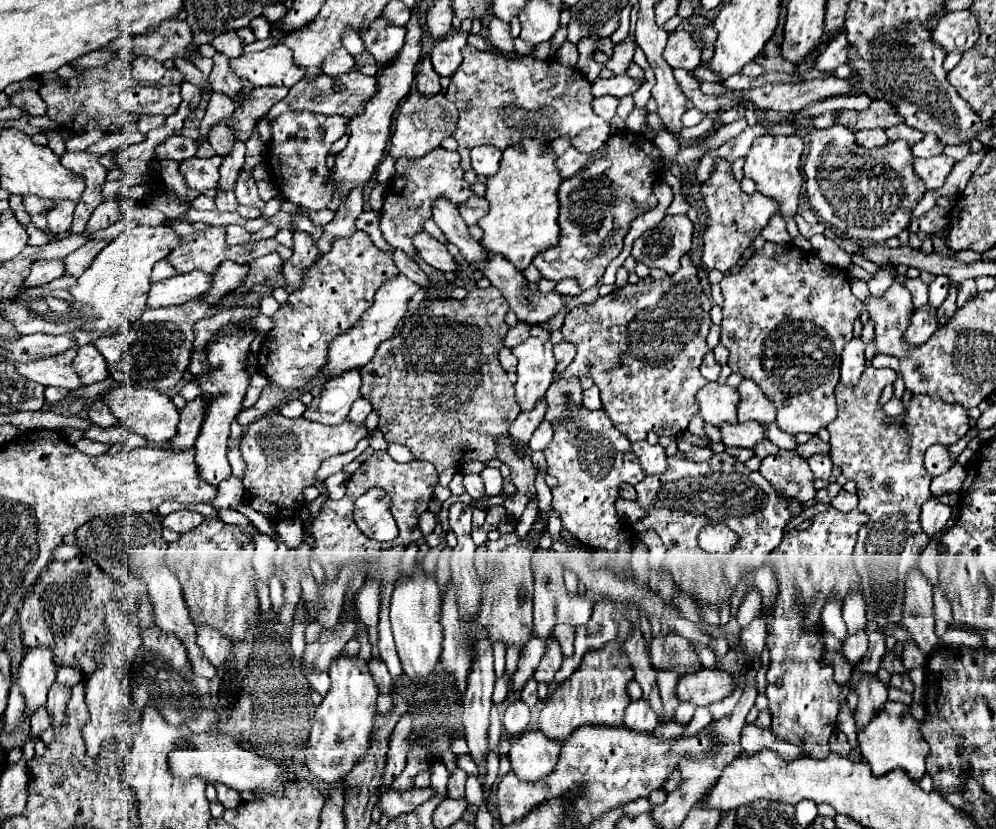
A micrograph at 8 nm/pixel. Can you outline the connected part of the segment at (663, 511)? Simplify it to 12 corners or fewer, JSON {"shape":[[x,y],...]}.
{"shape":[[726,451],[636,485],[636,533],[698,547],[728,525],[768,553],[802,507]]}

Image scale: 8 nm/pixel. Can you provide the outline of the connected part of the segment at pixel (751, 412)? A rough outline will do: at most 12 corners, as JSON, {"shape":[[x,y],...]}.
{"shape":[[752,379],[738,385],[738,421],[776,421],[776,407]]}

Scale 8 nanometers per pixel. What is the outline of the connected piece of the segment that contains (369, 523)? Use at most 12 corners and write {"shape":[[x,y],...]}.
{"shape":[[378,487],[356,499],[354,521],[370,539],[398,535],[388,493]]}

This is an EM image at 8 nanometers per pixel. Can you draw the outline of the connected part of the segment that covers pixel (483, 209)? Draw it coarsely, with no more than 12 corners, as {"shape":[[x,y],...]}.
{"shape":[[472,197],[460,207],[466,225],[476,225],[488,213],[488,201]]}

